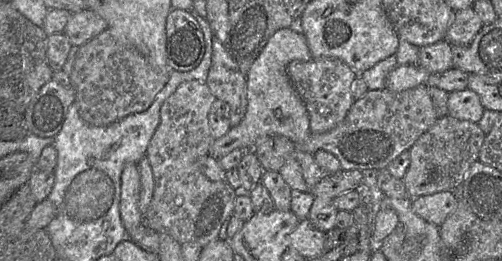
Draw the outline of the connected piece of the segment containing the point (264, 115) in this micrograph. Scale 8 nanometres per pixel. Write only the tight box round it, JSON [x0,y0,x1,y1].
[208,28,312,160]

